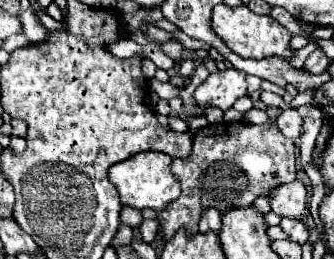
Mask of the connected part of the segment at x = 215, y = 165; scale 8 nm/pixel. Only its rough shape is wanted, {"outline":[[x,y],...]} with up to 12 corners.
{"outline":[[269,120],[219,122],[173,158],[165,238],[209,206],[247,208],[295,180],[295,142]]}

